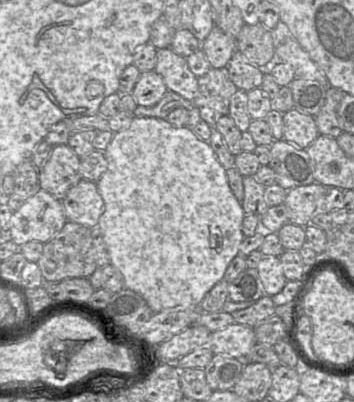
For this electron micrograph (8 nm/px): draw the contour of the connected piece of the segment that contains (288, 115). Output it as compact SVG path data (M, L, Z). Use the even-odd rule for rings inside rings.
M295 108L283 113L283 139L296 148L307 149L319 135L315 117Z

